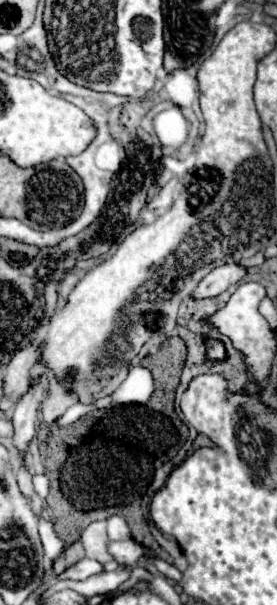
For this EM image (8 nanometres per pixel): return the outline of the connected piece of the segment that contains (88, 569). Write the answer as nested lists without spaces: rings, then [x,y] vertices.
[[[82,558],[76,564],[72,564],[70,568],[66,568],[62,574],[56,576],[56,580],[86,580],[92,574],[102,572],[100,562],[90,560],[90,558]]]

